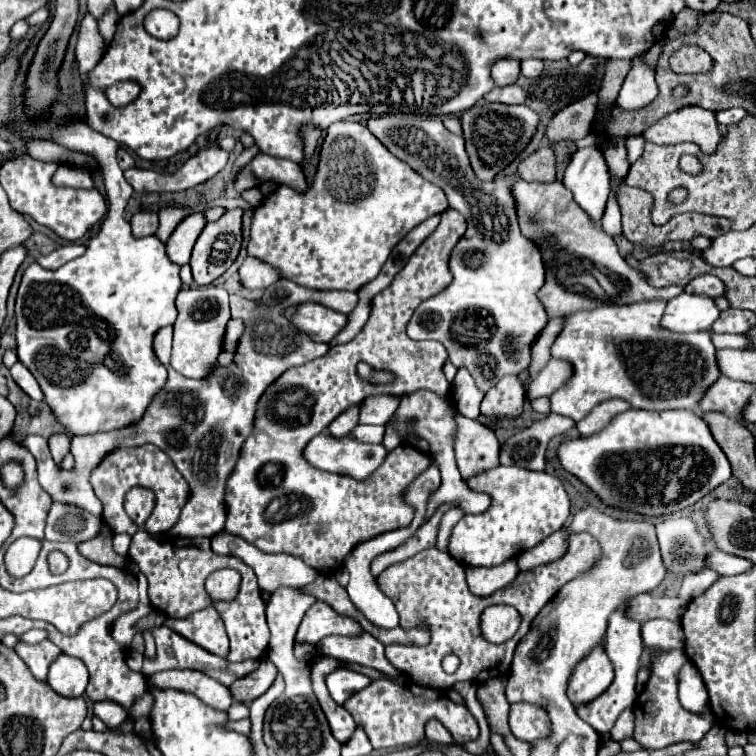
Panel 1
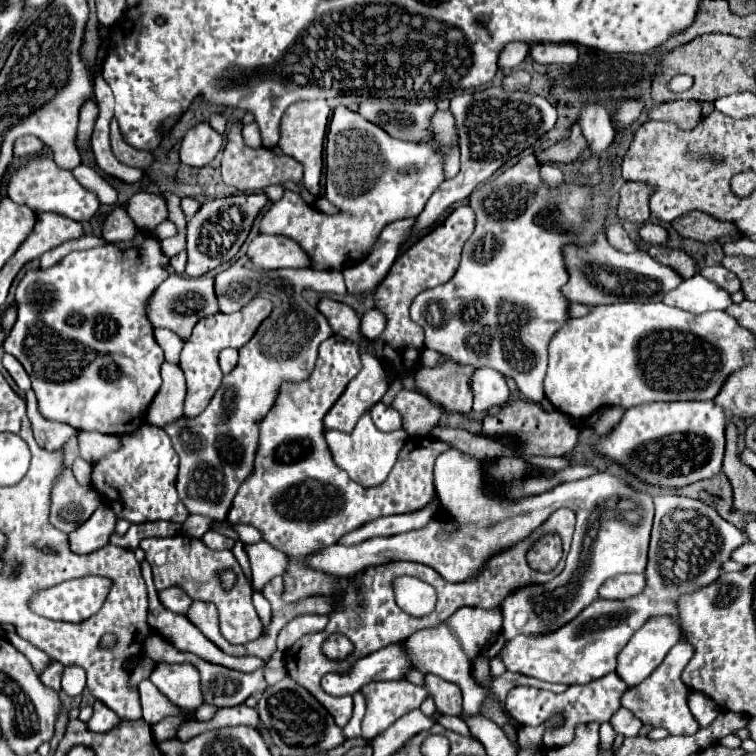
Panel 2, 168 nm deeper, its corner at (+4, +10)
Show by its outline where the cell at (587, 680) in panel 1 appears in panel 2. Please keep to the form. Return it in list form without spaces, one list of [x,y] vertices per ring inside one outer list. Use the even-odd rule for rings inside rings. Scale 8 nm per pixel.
[[[660,494],[654,498],[654,506],[656,516],[646,566],[648,588],[644,596],[634,596],[626,602],[598,598],[590,608],[580,612],[572,624],[566,624],[552,636],[516,636],[508,640],[498,654],[506,670],[566,686],[588,684],[606,676],[616,668],[620,650],[650,616],[672,614],[672,618],[676,618],[676,596],[694,592],[708,582],[712,584],[720,574],[722,562],[730,558],[734,548],[746,542],[746,536],[736,526],[722,520],[714,508],[700,500]]]

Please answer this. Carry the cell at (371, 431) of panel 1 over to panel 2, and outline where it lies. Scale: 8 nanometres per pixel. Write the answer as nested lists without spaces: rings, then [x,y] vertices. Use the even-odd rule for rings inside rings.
[[[378,404],[378,414],[372,412],[372,420],[378,426],[378,430],[382,430],[382,432],[392,432],[392,430],[402,428],[400,414],[394,408],[384,406],[384,404]]]

